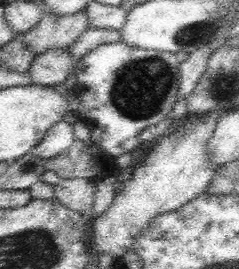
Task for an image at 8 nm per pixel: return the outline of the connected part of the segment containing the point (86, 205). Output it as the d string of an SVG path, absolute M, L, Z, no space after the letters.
M64 179L55 185L55 198L69 209L91 216L96 193L95 184L87 179Z

